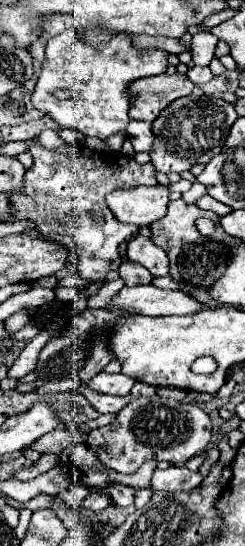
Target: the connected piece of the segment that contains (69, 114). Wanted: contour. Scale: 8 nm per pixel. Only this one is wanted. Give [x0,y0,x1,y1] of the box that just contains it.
[31,29,167,139]

